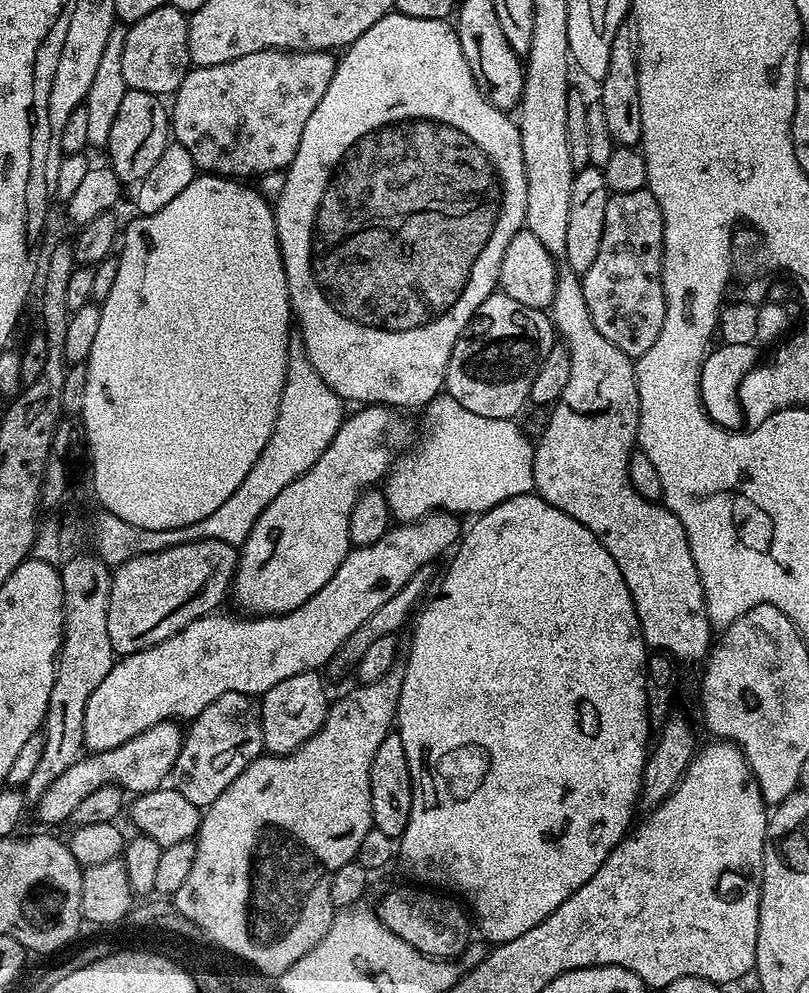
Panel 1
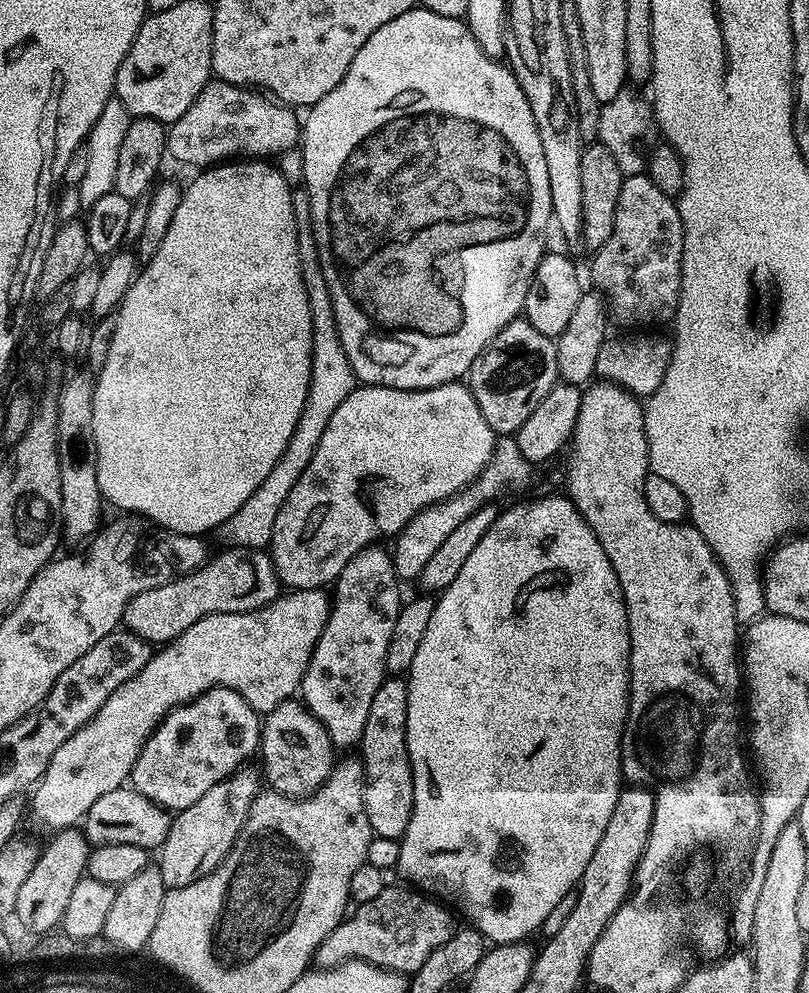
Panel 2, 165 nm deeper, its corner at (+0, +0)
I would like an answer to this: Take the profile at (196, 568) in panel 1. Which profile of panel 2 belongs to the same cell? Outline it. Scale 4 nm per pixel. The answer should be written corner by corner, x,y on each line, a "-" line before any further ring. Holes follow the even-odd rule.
231,546
223,550
198,570
138,594
126,606
123,627
153,646
163,646
210,614
253,612
281,595
282,585
267,551

